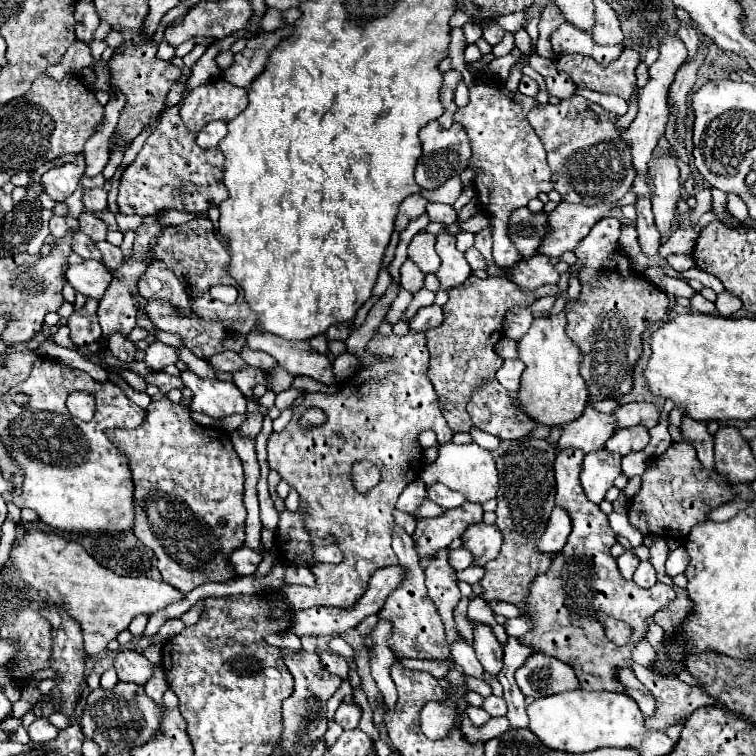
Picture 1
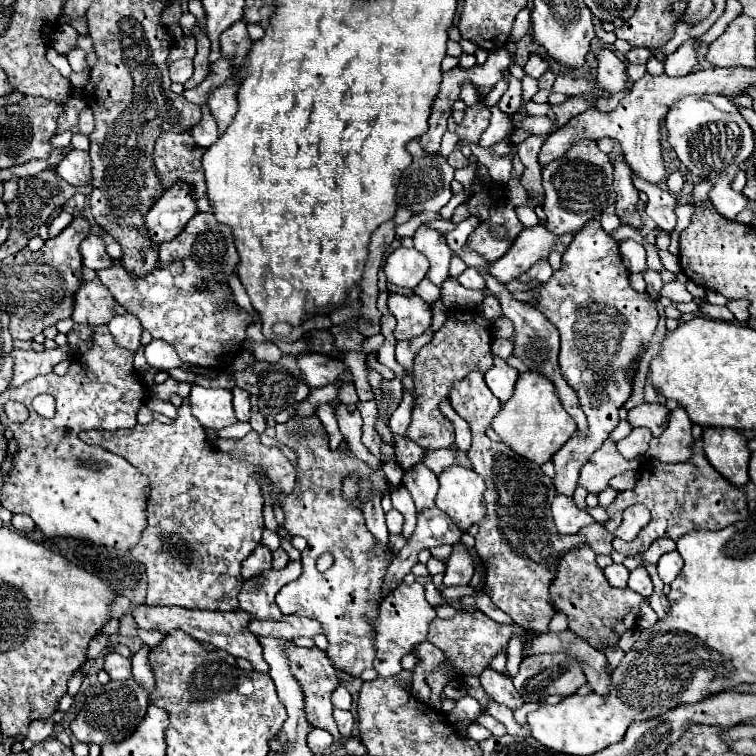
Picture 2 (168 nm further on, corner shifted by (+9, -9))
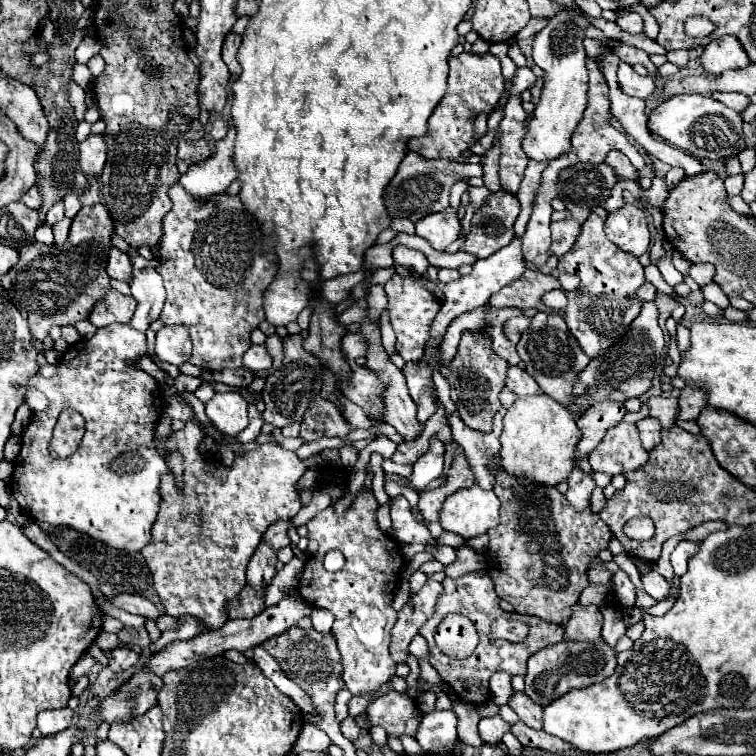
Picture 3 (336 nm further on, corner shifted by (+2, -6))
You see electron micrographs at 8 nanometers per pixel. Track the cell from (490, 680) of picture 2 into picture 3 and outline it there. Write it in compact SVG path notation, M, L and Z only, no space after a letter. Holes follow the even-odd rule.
M516 692L514 698L510 700L510 708L520 716L520 720L534 728L534 730L542 730L542 706L534 704L526 694Z

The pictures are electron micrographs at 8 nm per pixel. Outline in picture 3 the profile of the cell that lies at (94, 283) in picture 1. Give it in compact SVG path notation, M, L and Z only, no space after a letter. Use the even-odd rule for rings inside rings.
M112 290L112 292L108 292L108 296L102 302L96 304L96 308L92 310L88 320L96 328L102 328L102 326L108 326L108 324L114 324L114 322L126 324L132 318L134 310L136 310L136 300L134 298L122 296L120 292Z

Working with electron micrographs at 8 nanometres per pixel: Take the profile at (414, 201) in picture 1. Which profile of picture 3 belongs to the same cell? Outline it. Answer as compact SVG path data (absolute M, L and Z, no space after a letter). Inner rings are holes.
M366 316L366 320L364 320L364 324L360 326L360 330L366 334L366 338L368 338L368 368L370 370L374 370L378 376L380 376L380 380L386 384L386 394L384 394L384 404L386 404L386 422L388 424L392 424L394 428L396 428L396 432L404 438L404 440L414 440L414 436L418 436L420 432L422 432L422 422L418 422L418 418L416 418L416 404L414 404L414 400L410 398L410 394L408 394L408 388L406 388L406 380L404 380L404 374L390 362L390 358L388 358L388 354L384 352L384 346L382 346L382 342L380 342L380 328L376 326L376 324L372 324L370 320L368 320L368 316Z

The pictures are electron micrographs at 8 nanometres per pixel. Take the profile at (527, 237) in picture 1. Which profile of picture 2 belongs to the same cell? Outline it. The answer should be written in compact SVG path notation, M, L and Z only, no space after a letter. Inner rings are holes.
M513 203L507 207L491 207L489 221L481 223L475 233L469 237L469 247L481 253L489 261L501 259L505 251L513 245L513 239L523 231Z

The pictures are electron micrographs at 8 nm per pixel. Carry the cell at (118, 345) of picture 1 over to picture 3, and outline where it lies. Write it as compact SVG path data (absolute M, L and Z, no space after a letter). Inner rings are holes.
M154 268L134 270L134 280L130 288L132 288L132 296L138 302L138 308L130 320L130 326L140 332L146 332L148 326L160 316L166 300L162 276Z

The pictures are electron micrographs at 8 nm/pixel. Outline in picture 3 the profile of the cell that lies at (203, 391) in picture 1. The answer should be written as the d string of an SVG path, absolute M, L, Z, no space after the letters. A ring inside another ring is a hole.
M216 392L206 404L206 416L220 432L234 436L248 426L246 408L248 402L240 392Z

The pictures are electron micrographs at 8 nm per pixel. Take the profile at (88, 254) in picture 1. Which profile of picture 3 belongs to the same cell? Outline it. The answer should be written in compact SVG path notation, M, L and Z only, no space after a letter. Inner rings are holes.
M176 182L168 190L168 196L172 200L172 210L164 216L164 234L158 256L162 262L158 272L164 278L168 296L160 318L166 326L182 324L190 330L190 338L194 342L190 364L204 370L248 370L242 364L242 356L252 346L250 332L258 328L260 322L264 322L262 294L278 272L278 256L272 250L264 252L262 228L258 220L244 208L238 194L230 196L224 192L208 200L196 200Z

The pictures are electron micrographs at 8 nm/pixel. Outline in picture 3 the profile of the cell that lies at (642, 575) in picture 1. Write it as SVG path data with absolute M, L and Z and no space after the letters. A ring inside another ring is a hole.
M648 572L644 578L642 578L642 586L644 590L654 598L654 600L666 600L668 594L670 594L670 584L658 574L658 572Z

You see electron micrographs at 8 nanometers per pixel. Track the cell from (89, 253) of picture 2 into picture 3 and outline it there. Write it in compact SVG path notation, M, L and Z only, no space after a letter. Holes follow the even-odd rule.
M112 248L108 256L108 266L106 266L110 278L116 278L120 282L132 282L132 260L128 254Z

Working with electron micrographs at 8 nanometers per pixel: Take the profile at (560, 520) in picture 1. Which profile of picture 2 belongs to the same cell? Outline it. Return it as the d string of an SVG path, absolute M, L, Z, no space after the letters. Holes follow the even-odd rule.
M557 495L553 499L553 521L555 521L555 527L557 527L557 533L561 535L575 535L581 527L589 525L589 523L595 523L595 519L581 511L573 499L565 497L565 495Z

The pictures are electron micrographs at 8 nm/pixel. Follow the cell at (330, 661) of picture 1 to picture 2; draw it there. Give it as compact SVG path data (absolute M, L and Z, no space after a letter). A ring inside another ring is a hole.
M289 643L287 651L289 651L289 661L291 661L291 667L293 667L293 675L297 677L297 681L303 687L303 693L305 693L305 709L307 709L309 723L313 723L315 727L331 731L335 741L339 741L341 735L339 735L337 725L335 725L335 721L331 717L331 711L333 711L331 693L339 687L339 681L337 681L337 675L335 675L335 667L331 665L329 657L323 651L319 651L317 647L301 649L301 647L295 647L293 643Z

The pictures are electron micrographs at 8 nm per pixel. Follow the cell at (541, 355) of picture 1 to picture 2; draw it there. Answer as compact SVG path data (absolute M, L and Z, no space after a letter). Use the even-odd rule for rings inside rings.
M535 371L519 373L513 397L493 417L493 429L517 455L533 459L537 465L551 461L553 453L559 451L563 443L577 431L573 419L557 399L557 389L553 387L553 381Z

